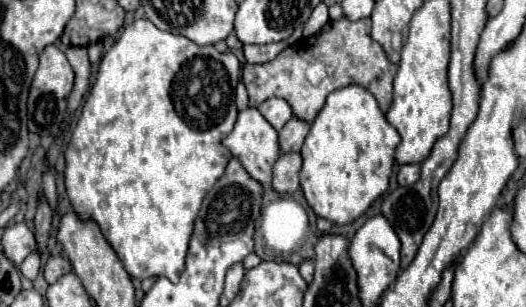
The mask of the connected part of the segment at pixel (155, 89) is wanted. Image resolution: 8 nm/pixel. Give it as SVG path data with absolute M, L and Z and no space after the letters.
M141 18L141 20L127 24L123 28L123 34L119 36L119 40L111 46L111 50L107 54L103 54L95 84L93 84L93 88L91 88L91 92L89 92L85 104L83 104L81 116L77 120L75 130L71 132L71 140L69 140L67 150L65 150L65 162L67 162L65 188L67 188L73 210L83 218L93 218L101 226L103 236L107 238L107 242L117 252L117 256L123 262L129 276L139 278L139 280L151 278L151 276L165 276L171 282L177 282L181 272L185 270L185 254L187 254L189 238L193 234L193 222L199 214L201 202L207 196L207 192L211 190L211 186L215 186L217 178L223 176L225 166L231 160L231 152L221 144L221 134L229 134L233 130L235 120L237 120L235 88L237 88L239 76L241 76L241 64L235 58L235 54L217 52L213 46L199 46L199 44L195 44L195 42L191 42L183 36L175 36L171 32L159 30L147 18Z

